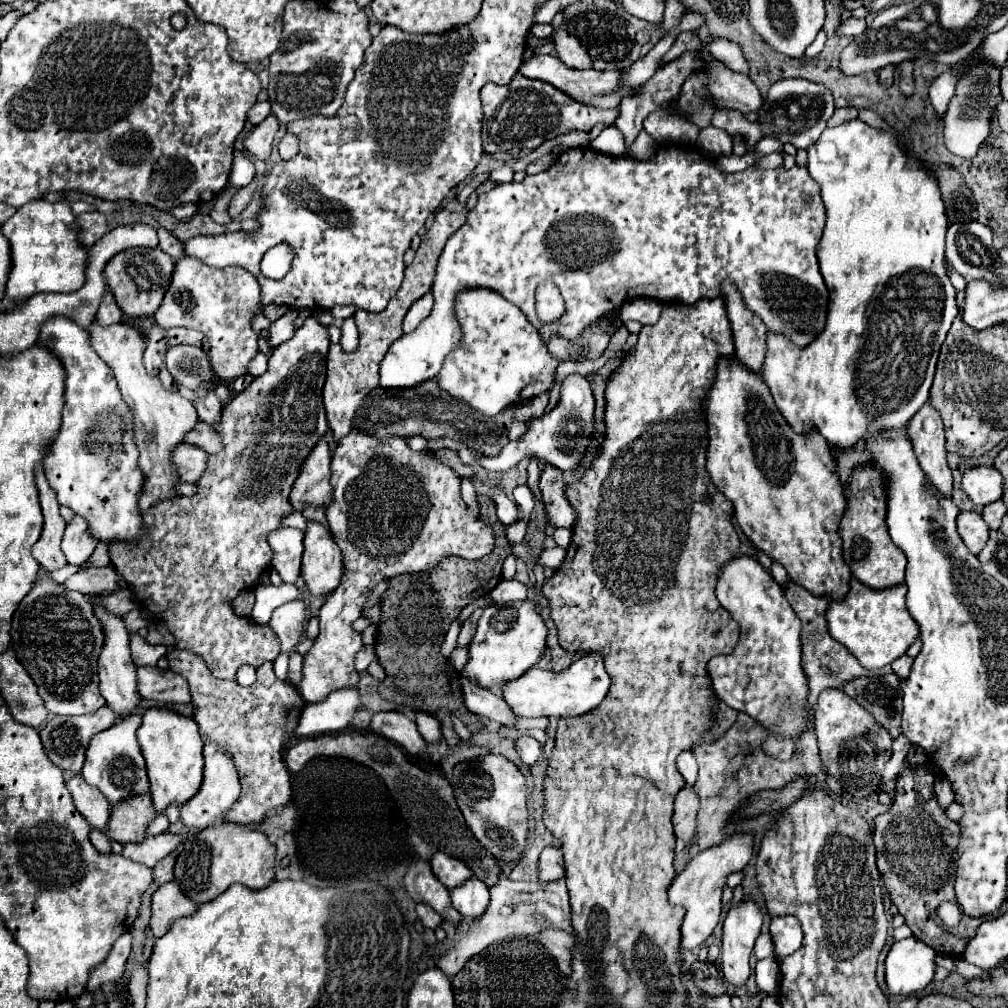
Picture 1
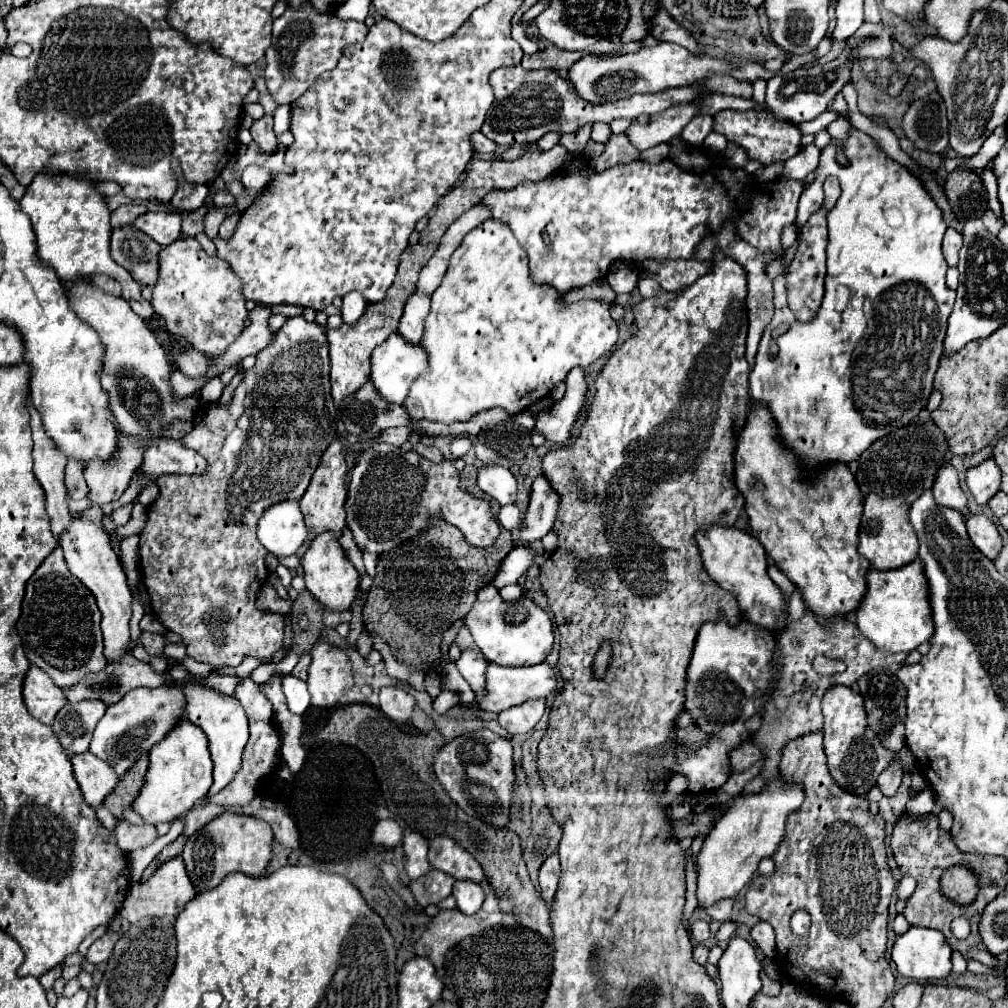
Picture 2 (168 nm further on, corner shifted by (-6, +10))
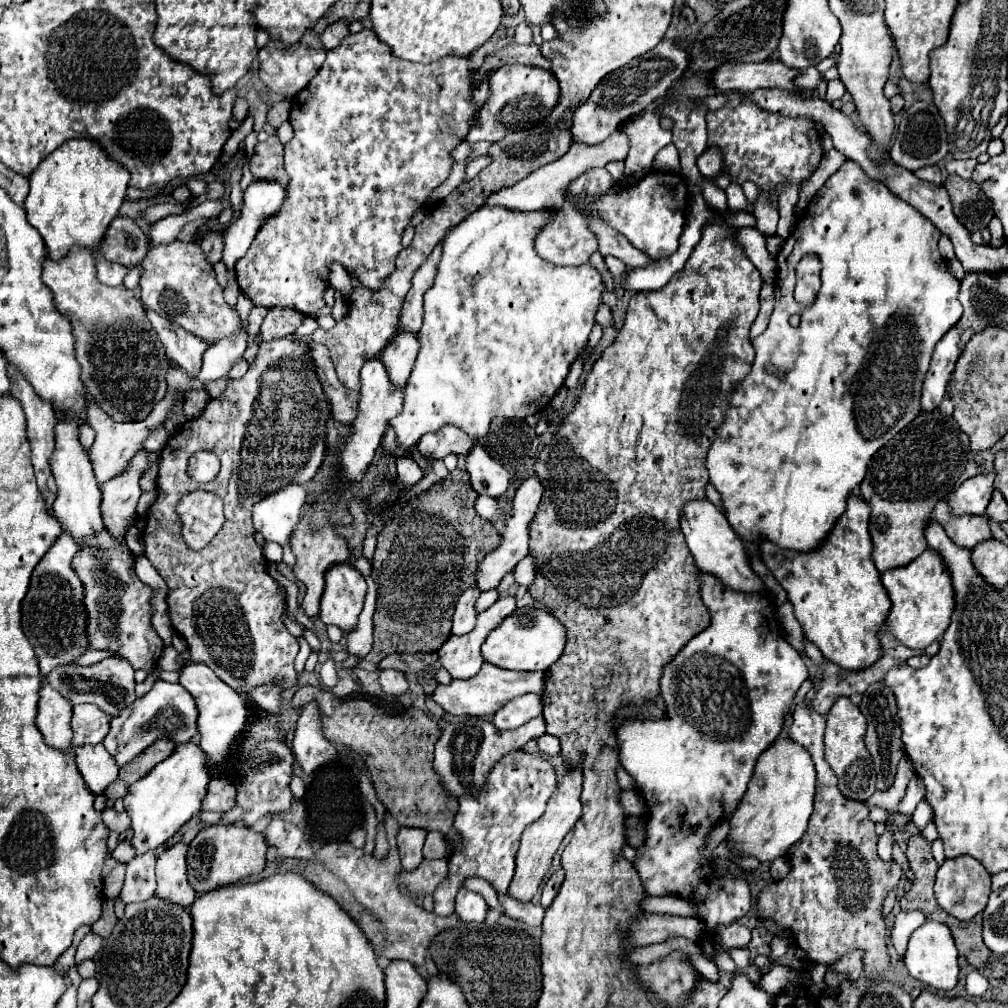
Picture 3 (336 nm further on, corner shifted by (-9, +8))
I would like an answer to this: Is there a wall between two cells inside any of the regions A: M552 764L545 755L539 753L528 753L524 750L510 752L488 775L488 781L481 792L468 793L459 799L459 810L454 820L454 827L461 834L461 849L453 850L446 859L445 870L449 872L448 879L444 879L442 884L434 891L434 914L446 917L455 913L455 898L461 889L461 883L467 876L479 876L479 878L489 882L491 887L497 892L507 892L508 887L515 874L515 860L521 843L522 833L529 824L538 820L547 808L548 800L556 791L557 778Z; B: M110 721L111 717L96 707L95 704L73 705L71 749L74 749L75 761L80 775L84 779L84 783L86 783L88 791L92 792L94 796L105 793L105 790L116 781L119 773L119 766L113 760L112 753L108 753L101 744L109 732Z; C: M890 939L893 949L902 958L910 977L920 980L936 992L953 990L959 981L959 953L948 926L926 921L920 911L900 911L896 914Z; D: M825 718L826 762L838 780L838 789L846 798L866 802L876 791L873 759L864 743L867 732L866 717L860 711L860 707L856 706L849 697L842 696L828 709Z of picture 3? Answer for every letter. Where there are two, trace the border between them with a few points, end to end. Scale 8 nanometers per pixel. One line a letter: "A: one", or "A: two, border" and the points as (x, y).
A: one
B: two, border (100, 744), (84, 744), (72, 748)
C: two, border (926, 921), (909, 936), (902, 957)
D: one

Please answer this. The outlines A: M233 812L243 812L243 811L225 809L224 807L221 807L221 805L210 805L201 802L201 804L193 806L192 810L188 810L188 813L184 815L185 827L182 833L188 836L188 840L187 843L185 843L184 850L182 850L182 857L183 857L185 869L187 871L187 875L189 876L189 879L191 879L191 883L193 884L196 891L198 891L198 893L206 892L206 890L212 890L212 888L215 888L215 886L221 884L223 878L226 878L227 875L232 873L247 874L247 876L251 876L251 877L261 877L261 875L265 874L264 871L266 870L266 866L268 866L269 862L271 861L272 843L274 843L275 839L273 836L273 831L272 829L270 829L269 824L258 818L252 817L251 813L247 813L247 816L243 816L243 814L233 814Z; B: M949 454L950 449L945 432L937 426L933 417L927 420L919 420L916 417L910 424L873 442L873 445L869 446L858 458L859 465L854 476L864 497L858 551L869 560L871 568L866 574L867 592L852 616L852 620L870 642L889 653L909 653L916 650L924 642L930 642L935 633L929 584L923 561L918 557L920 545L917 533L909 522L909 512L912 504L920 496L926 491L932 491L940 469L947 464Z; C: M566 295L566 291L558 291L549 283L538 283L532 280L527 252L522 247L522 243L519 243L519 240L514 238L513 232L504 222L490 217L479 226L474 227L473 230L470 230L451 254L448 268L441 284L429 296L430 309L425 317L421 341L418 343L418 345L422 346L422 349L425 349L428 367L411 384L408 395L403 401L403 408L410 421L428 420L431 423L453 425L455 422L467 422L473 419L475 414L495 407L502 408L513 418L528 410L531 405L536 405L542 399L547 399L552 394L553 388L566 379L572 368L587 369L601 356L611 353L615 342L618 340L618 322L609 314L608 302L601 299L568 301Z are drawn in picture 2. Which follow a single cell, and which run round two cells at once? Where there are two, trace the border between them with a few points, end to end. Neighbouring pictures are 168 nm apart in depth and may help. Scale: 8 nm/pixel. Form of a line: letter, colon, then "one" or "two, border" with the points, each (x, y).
A: two, border (225, 810), (206, 824), (188, 836)
B: two, border (918, 557), (892, 569), (871, 568)
C: one

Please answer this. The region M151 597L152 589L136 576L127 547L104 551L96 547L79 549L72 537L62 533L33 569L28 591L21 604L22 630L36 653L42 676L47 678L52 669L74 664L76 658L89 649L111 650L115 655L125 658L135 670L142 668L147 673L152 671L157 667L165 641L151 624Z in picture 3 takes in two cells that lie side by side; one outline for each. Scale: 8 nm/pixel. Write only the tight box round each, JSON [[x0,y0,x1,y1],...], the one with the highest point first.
[[22,533,90,678],[72,546,165,673]]

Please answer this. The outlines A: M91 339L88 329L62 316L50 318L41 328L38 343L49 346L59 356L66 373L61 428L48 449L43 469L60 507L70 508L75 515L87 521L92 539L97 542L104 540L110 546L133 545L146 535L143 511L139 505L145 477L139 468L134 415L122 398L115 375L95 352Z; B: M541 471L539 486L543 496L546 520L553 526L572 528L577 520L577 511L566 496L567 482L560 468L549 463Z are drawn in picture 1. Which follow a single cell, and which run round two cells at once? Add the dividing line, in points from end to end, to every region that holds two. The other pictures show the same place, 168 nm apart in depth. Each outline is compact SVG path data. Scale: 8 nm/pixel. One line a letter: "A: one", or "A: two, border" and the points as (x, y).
A: one
B: one

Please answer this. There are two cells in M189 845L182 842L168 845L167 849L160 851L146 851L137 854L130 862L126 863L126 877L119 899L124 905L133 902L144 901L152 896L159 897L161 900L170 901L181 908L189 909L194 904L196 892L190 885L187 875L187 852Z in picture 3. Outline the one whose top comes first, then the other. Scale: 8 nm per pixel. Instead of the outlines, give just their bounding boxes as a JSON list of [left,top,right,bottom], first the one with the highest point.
[[155,842,197,909],[119,851,160,905]]

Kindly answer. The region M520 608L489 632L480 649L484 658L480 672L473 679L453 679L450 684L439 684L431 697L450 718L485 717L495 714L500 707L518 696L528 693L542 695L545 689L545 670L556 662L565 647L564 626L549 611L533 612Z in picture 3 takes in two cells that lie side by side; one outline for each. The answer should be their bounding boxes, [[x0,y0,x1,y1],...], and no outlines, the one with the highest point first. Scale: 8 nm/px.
[[480,608,566,672],[431,662,545,718]]

